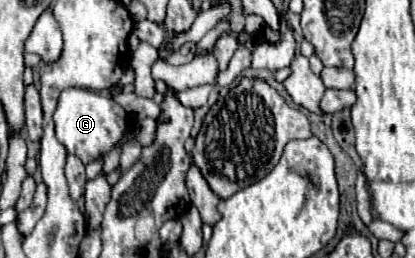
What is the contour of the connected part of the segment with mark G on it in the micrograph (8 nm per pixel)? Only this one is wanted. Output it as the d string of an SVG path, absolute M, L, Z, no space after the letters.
M68 87L60 93L54 123L58 141L86 165L108 153L122 133L130 129L130 115L112 97L102 97L100 93L80 87Z

